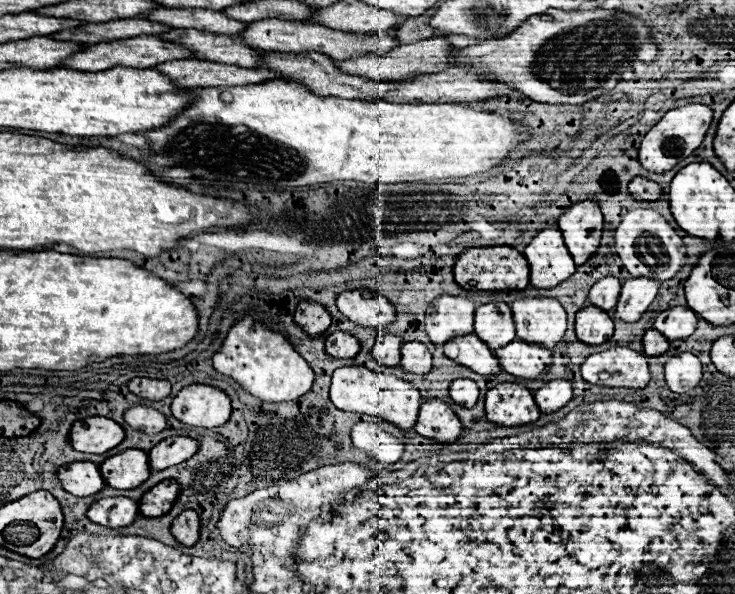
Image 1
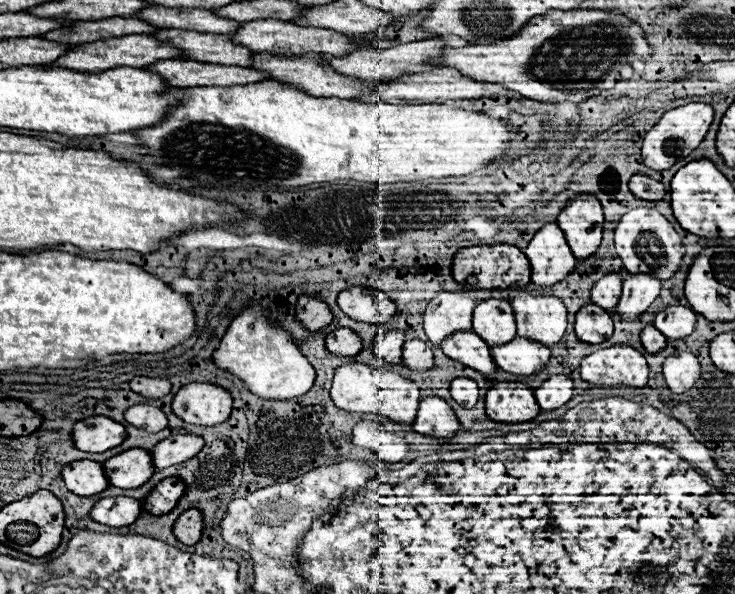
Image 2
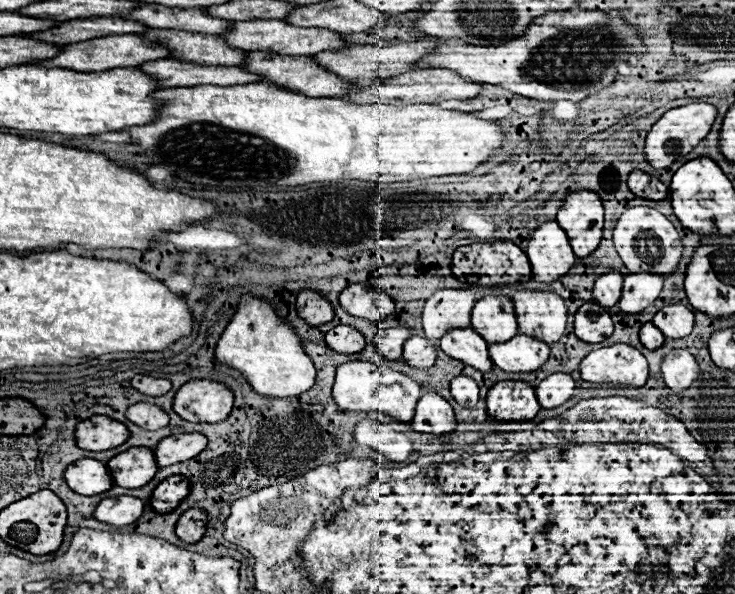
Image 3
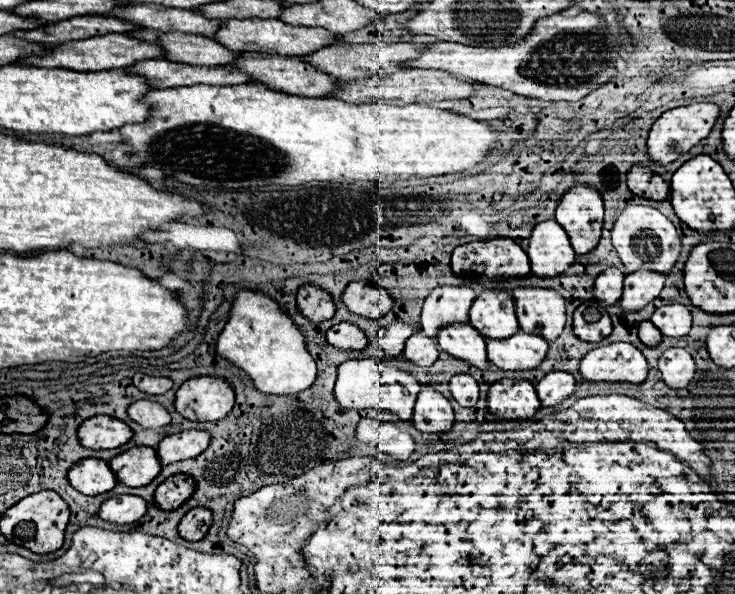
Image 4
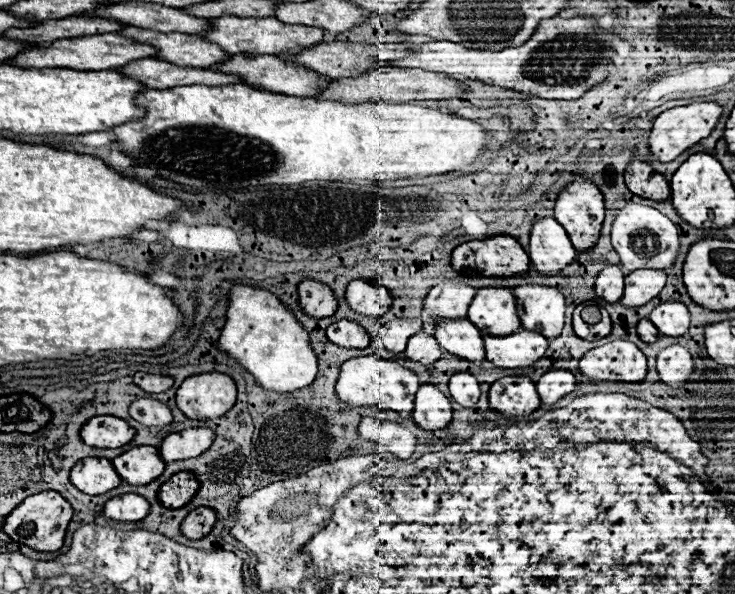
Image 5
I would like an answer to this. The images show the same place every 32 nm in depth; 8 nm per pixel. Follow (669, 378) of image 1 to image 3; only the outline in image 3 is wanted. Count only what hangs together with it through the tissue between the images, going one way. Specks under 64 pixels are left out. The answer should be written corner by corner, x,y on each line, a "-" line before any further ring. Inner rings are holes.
676,348
676,350
668,352
662,358
660,368
662,368
662,378
664,378
666,386
672,390
684,390
684,388
692,386
692,382
700,374
700,368
698,368
694,356
684,348

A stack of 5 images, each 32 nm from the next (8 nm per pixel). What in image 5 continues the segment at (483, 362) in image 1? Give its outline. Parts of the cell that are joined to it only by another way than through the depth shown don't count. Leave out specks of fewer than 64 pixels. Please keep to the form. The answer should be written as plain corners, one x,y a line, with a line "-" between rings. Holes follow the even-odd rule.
436,320
434,336
442,350
464,356
464,360
476,360
476,364
484,362
484,340
480,340
480,330
470,320

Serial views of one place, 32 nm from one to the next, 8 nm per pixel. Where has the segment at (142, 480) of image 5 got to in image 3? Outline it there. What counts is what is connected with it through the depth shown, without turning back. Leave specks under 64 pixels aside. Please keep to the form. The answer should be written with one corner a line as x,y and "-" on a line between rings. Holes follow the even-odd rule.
130,448
106,462
114,484
124,488
142,488
160,470
156,464
154,450
150,448

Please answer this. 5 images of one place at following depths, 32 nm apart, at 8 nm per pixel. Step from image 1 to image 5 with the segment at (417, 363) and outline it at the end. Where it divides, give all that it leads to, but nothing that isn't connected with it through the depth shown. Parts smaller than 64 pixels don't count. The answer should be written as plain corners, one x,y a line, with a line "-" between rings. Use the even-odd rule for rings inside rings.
418,332
408,340
404,356
408,360
420,360
420,364
432,364
432,360
438,360
442,356
442,350
434,336

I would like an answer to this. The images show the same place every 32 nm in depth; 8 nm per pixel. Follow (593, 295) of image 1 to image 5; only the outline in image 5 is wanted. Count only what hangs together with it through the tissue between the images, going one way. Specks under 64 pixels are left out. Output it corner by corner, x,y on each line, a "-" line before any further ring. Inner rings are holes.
608,264
596,276
596,294
606,302
620,300
624,292
624,272
616,264

